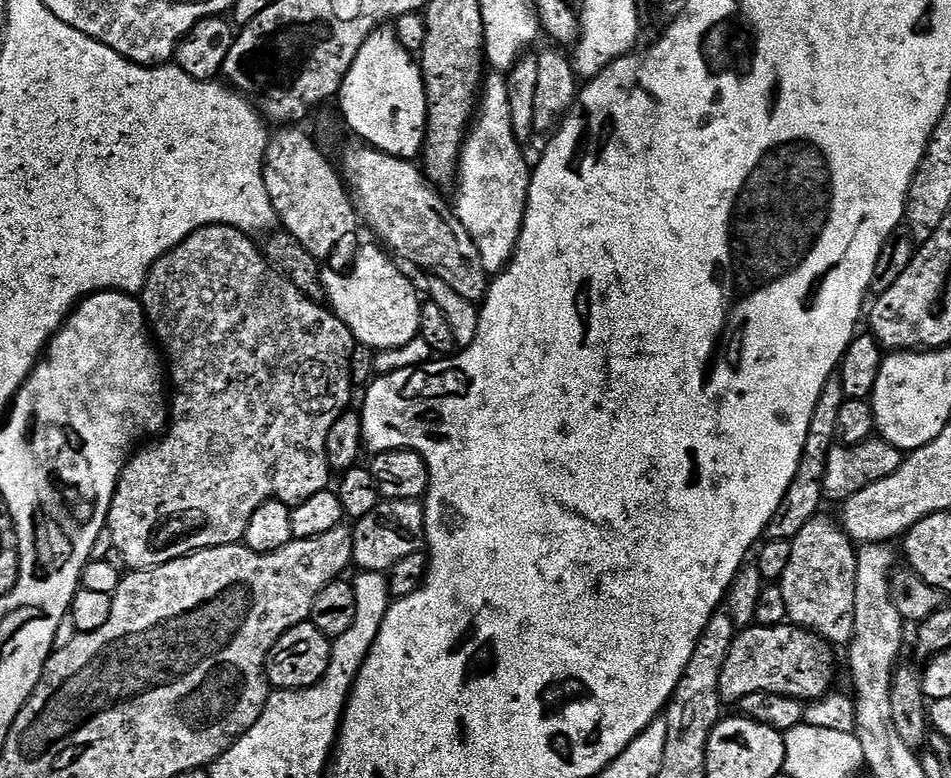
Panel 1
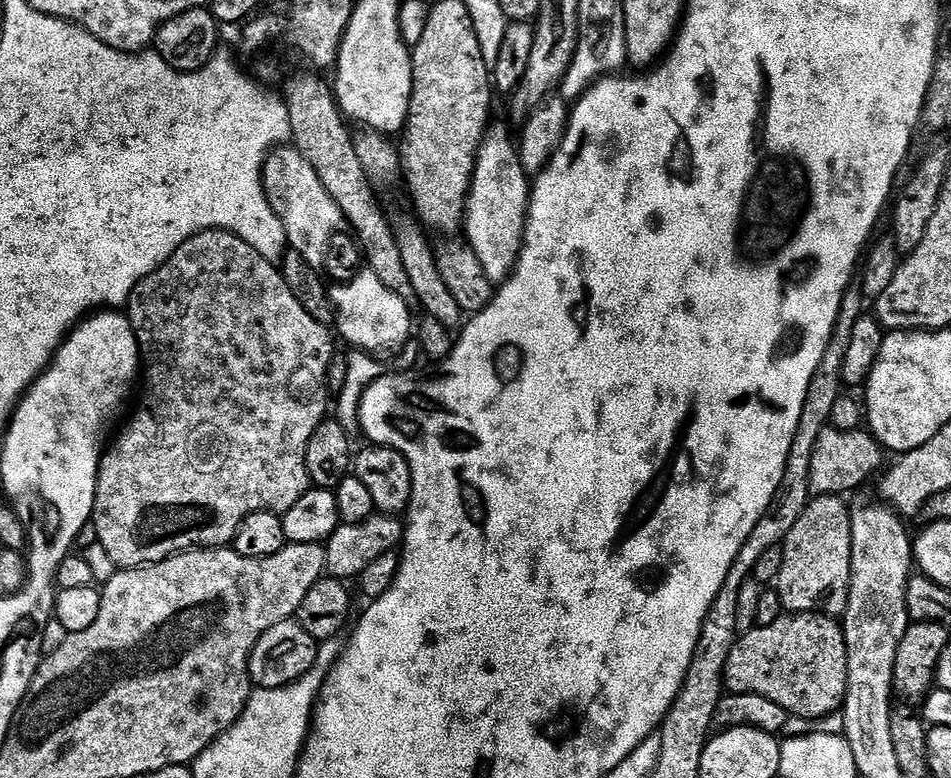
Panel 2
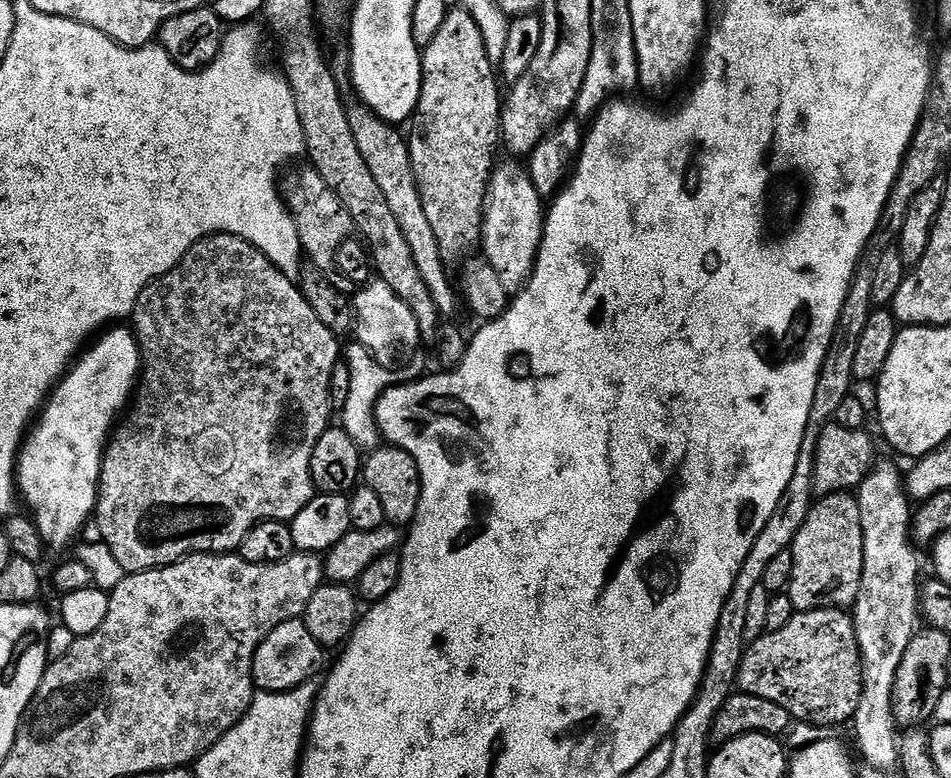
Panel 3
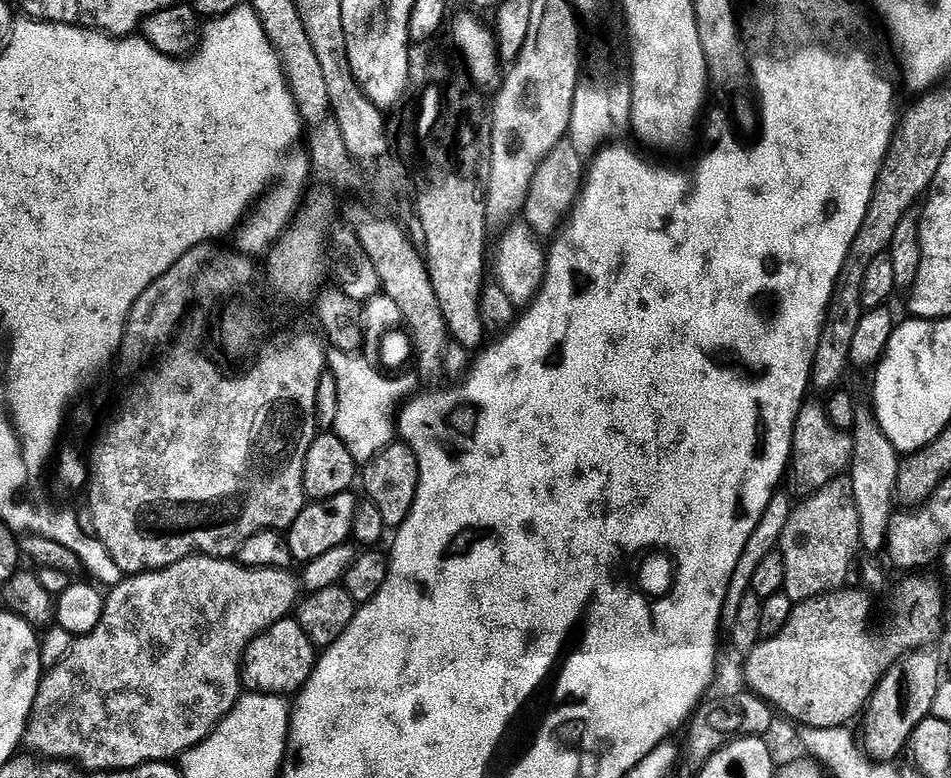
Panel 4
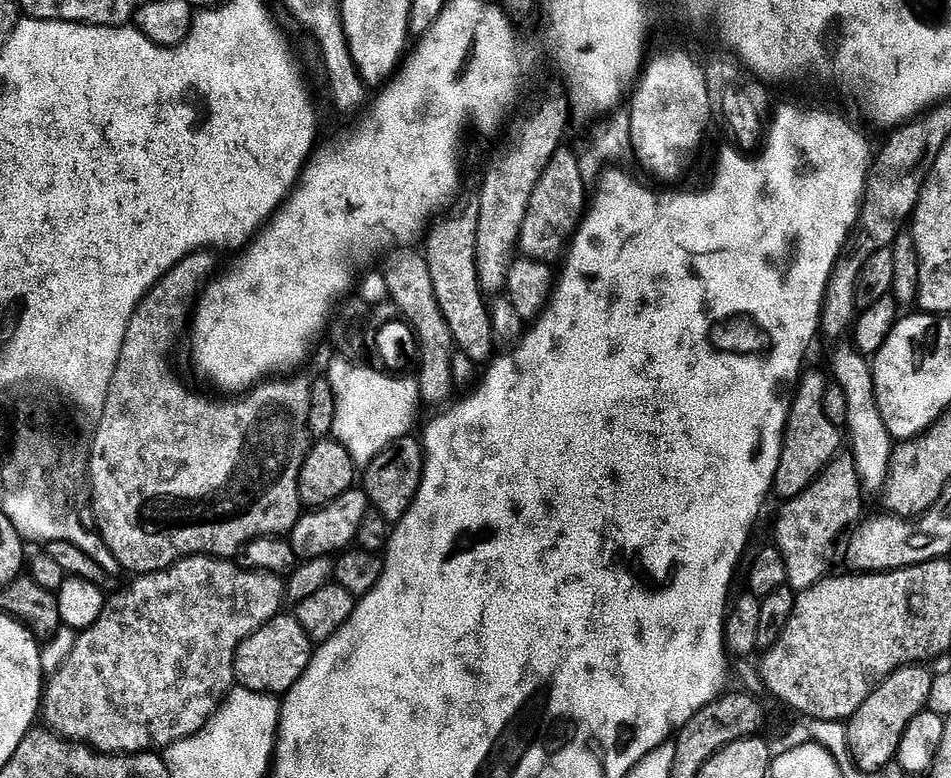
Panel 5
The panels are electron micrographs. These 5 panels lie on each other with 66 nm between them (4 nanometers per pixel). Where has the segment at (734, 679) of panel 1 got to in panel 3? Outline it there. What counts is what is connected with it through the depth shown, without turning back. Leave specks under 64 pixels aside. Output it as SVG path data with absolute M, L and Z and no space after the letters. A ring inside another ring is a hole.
M815 608L809 612L796 612L792 620L786 622L786 626L782 626L782 630L765 631L764 635L759 636L757 640L753 640L747 645L744 661L740 663L740 674L738 677L739 691L749 692L751 696L757 696L758 698L770 698L770 702L778 702L778 706L782 706L782 710L789 712L793 721L813 724L821 730L832 728L835 724L844 724L847 720L849 723L855 717L858 710L858 702L862 698L863 685L864 675L860 665L860 647L856 641L856 626L852 621L851 615L843 608Z

